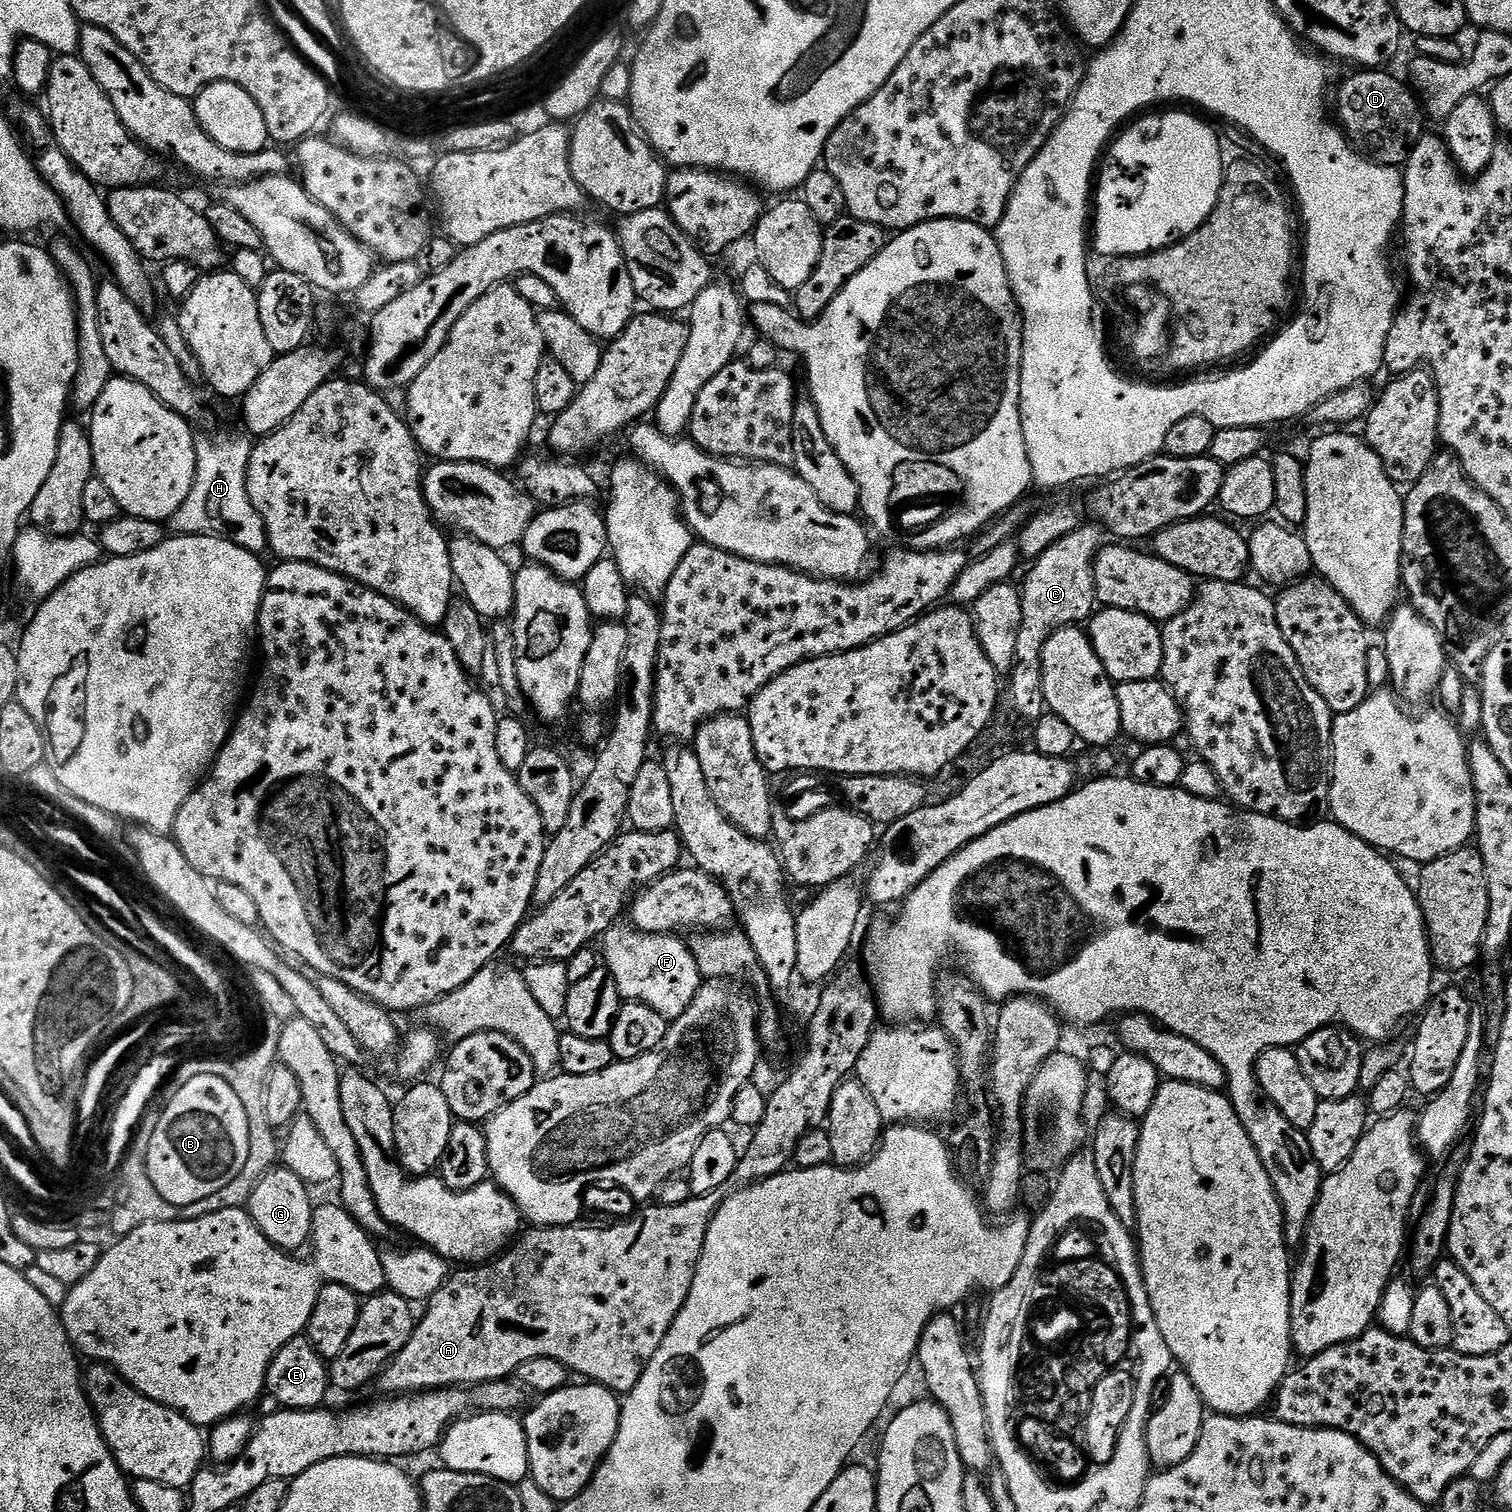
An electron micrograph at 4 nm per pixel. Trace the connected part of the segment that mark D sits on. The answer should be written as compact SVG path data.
M1386 70L1355 72L1341 84L1336 100L1334 96L1337 123L1357 149L1373 154L1379 163L1392 167L1406 164L1412 148L1425 131L1426 118L1419 100L1403 79L1398 80Z

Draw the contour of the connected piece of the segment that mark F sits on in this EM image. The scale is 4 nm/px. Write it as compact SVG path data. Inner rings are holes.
M617 924L604 933L600 944L604 946L600 950L604 966L614 978L621 999L648 1005L669 1022L686 1012L702 987L697 960L687 943L677 935L650 935L631 926Z

